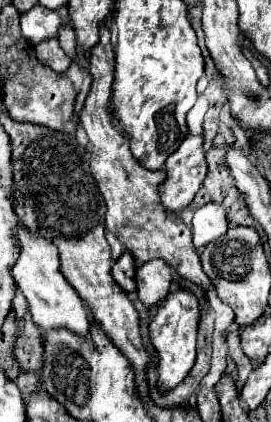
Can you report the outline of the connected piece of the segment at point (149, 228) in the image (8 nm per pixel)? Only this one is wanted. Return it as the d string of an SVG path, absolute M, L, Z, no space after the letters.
M108 29L100 33L100 41L92 47L90 53L90 71L94 75L90 93L86 97L84 109L80 111L80 123L84 131L88 133L88 139L92 141L92 161L96 165L90 165L92 176L96 179L98 188L106 203L107 211L105 224L108 231L128 249L128 253L135 259L137 267L140 267L148 259L160 257L168 265L178 267L178 273L196 285L206 285L202 289L208 289L212 283L204 275L200 257L194 251L192 233L176 215L168 217L164 209L160 209L160 201L156 201L156 187L166 179L165 168L158 171L150 171L142 167L138 161L132 161L128 157L130 153L130 139L124 137L120 129L112 123L112 83L114 83L114 49L110 45Z

